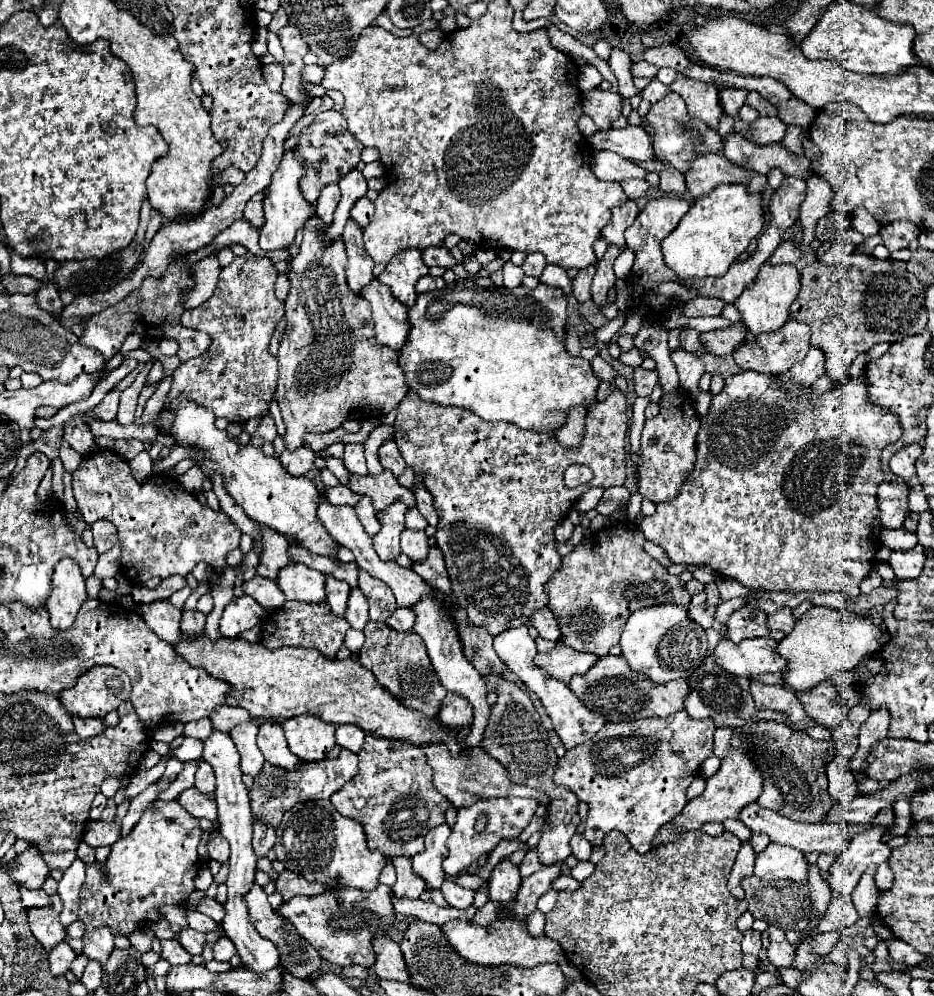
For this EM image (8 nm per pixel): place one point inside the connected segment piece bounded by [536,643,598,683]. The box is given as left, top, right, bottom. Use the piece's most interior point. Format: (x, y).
(563, 662)

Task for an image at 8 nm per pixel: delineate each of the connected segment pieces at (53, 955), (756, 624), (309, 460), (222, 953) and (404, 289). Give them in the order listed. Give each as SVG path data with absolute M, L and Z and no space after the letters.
M64 941L64 943L60 943L58 947L54 947L54 951L50 951L48 959L50 959L50 973L52 973L54 977L58 977L58 975L64 975L66 971L70 971L70 965L72 965L72 961L76 959L76 953L74 953L74 949L70 949L70 945Z
M742 607L732 613L728 619L728 637L734 643L740 643L742 639L752 637L770 637L774 641L780 641L784 637L782 631L770 631L766 627L766 615L762 611L756 611L754 607Z
M300 445L296 451L284 451L280 455L282 467L294 477L306 475L314 467L314 459L316 459L316 455L308 445Z
M220 937L218 943L214 945L214 959L216 961L230 961L236 955L234 945L230 943L228 937Z
M406 249L386 265L386 269L376 277L380 283L388 285L392 295L407 307L416 301L416 281L428 273L428 265L422 261L418 249Z

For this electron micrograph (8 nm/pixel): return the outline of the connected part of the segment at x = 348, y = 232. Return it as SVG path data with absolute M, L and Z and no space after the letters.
M352 219L346 223L342 239L344 239L346 251L348 251L348 265L346 265L348 287L350 287L350 291L360 293L374 279L374 275L372 275L374 261L370 259L370 255L366 255L364 241L362 241L362 229Z

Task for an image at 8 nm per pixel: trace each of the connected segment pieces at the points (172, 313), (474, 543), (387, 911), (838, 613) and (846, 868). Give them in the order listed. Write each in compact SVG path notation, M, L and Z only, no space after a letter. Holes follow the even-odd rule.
M190 253L174 257L174 261L168 265L168 269L164 271L162 277L148 275L142 281L142 285L138 289L134 289L126 299L122 299L120 303L104 309L102 313L90 317L88 321L82 321L84 333L80 337L80 343L96 349L98 353L102 353L104 361L110 361L118 353L118 349L122 347L126 337L132 335L132 333L138 333L146 341L148 339L166 339L166 337L178 341L180 361L200 357L202 353L206 353L208 347L212 345L212 337L208 333L188 329L180 323L180 315L184 311L182 293L190 291L196 285L194 275L192 275L192 265L188 265L188 261L186 261L188 255Z
M414 391L406 393L402 403L396 407L396 413L394 441L398 443L406 465L416 477L422 477L424 487L432 493L434 507L440 515L436 539L444 553L456 603L468 611L470 623L484 627L492 635L510 627L526 625L530 615L538 607L546 605L544 583L560 563L560 555L554 547L554 527L566 517L574 501L586 489L602 485L614 487L622 485L626 479L626 397L620 391L614 391L606 401L590 407L584 427L586 435L574 451L566 451L554 435L524 431L514 423L488 423L464 407L428 403L414 395ZM574 463L588 465L594 477L586 485L570 489L564 483L564 471Z
M378 885L376 891L358 891L358 889L342 889L328 891L316 897L290 899L280 905L278 913L284 919L294 923L296 931L322 955L322 959L344 965L364 965L370 967L376 961L376 953L372 941L378 933L388 933L394 929L394 907L390 903L390 889Z
M828 607L808 609L796 621L792 633L778 643L778 653L786 659L786 669L782 671L784 685L796 693L804 693L840 671L854 669L864 655L878 651L880 633L880 627L848 611Z
M872 823L868 825L868 829L860 831L852 839L850 847L838 857L838 861L828 871L828 883L832 895L836 897L850 895L870 863L884 863L890 857L890 847L880 847L882 837L890 833L890 827L894 825L886 827L886 825Z

